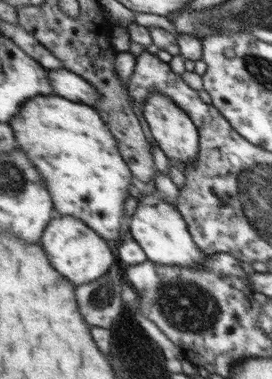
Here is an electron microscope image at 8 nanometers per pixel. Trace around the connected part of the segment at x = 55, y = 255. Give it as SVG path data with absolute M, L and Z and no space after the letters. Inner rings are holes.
M54 215L43 230L39 244L45 250L50 265L76 287L98 280L115 263L116 253L108 247L109 241L96 234L79 218L70 215Z

